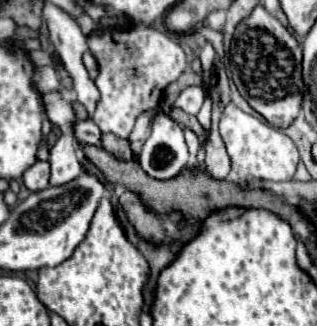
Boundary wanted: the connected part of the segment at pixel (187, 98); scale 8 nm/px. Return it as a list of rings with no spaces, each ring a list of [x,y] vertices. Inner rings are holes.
[[[186,87],[180,93],[180,97],[176,99],[176,107],[184,109],[190,115],[198,115],[202,103],[204,103],[204,89],[202,87]]]

